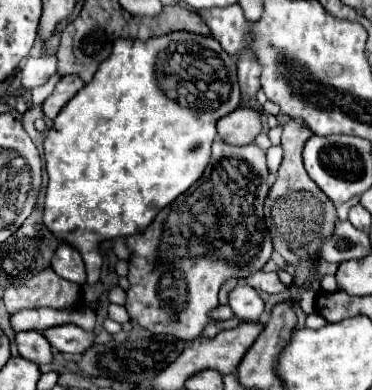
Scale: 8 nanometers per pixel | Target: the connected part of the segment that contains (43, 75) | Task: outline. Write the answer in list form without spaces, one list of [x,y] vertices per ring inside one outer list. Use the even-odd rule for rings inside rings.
[[[41,55],[41,57],[27,57],[21,73],[23,73],[23,87],[29,91],[37,85],[43,85],[55,73],[57,57],[55,55]]]

